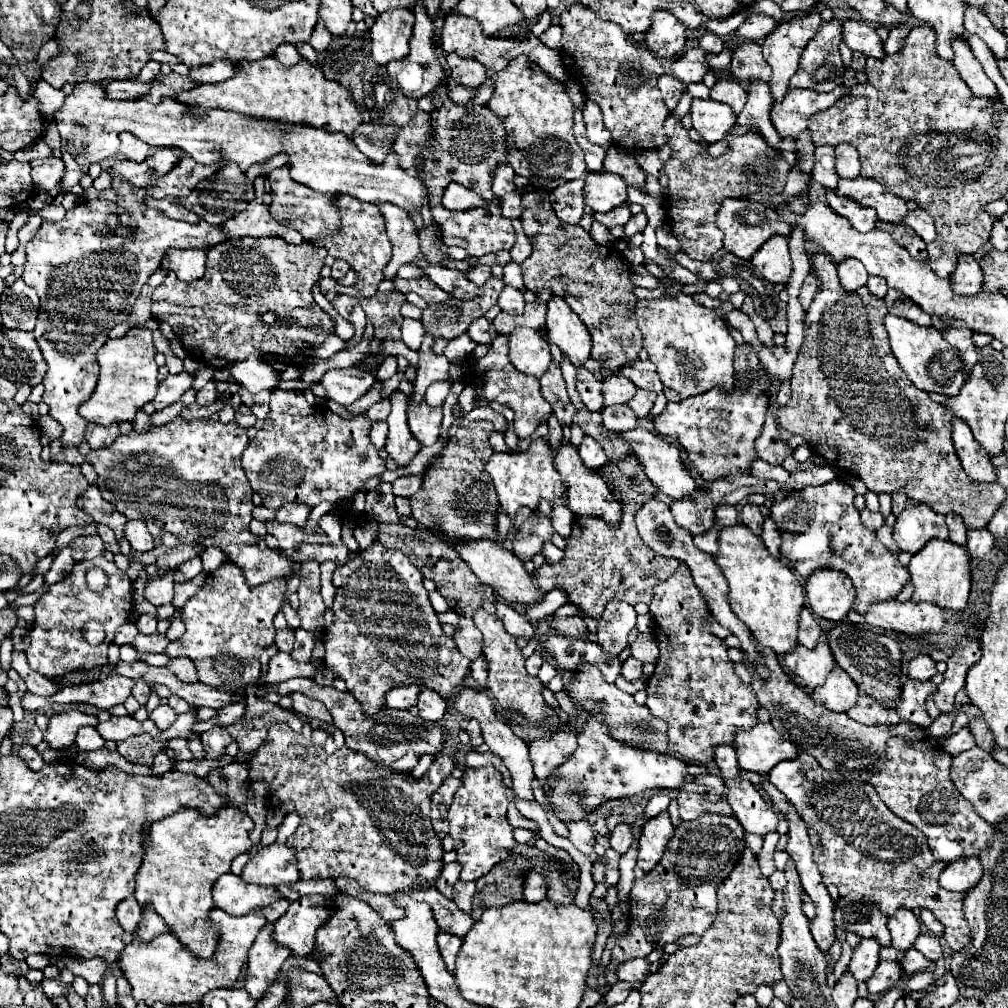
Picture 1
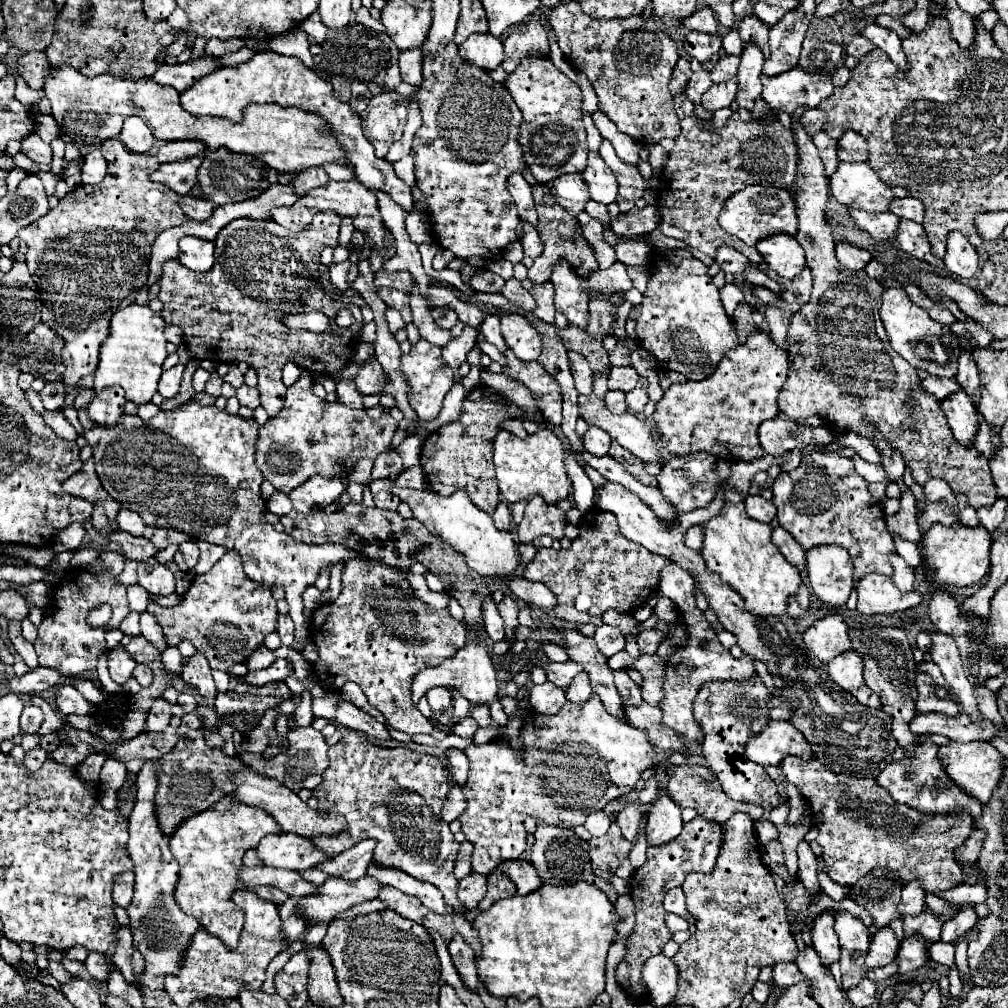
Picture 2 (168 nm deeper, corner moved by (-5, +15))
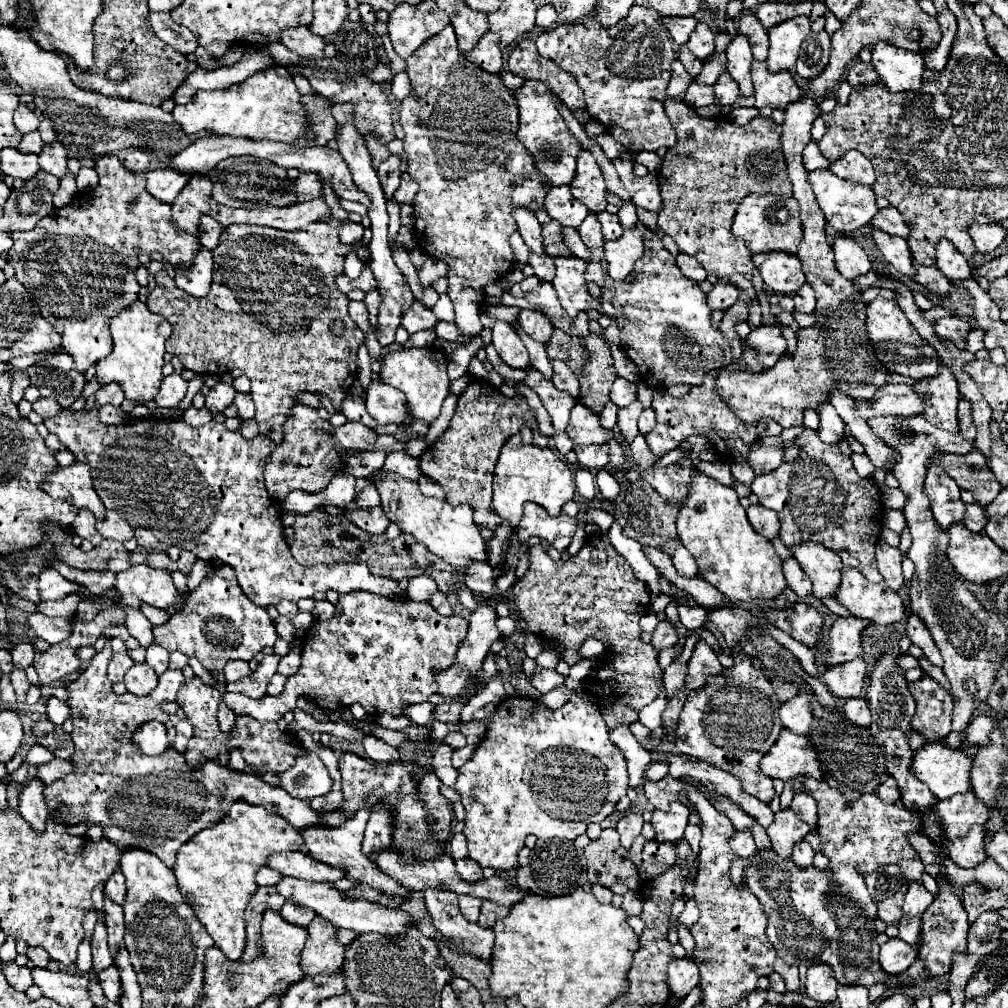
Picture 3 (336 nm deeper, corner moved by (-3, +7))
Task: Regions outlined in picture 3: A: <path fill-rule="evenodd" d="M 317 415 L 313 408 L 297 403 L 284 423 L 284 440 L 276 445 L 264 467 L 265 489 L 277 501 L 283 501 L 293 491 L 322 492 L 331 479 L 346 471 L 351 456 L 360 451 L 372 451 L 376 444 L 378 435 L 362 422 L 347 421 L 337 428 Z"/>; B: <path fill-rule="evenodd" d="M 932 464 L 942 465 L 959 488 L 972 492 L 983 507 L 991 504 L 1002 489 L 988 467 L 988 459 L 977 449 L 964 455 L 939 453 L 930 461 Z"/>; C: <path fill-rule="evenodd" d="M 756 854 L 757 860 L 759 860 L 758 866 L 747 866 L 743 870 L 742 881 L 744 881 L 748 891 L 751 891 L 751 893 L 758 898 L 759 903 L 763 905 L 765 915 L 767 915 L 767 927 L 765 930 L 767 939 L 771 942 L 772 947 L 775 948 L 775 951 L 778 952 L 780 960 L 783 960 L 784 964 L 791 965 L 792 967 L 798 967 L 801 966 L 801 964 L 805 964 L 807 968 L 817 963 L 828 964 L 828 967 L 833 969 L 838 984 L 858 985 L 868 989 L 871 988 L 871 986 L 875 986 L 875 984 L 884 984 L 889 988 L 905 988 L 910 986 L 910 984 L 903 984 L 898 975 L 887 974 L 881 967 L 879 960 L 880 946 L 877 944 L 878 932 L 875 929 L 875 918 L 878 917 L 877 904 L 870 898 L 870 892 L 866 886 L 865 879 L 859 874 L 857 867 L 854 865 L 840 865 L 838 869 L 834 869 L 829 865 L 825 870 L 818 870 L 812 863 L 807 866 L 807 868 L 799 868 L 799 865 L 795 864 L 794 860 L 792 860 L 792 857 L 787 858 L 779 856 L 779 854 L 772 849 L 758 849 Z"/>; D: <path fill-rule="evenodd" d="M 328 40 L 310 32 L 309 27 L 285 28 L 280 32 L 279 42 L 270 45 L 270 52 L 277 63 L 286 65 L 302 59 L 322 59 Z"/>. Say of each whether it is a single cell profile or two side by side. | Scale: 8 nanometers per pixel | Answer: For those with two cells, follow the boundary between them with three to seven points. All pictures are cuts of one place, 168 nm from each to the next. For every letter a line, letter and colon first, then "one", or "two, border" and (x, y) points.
A: one
B: one
C: one
D: two, border (279, 42), (291, 50), (302, 58)

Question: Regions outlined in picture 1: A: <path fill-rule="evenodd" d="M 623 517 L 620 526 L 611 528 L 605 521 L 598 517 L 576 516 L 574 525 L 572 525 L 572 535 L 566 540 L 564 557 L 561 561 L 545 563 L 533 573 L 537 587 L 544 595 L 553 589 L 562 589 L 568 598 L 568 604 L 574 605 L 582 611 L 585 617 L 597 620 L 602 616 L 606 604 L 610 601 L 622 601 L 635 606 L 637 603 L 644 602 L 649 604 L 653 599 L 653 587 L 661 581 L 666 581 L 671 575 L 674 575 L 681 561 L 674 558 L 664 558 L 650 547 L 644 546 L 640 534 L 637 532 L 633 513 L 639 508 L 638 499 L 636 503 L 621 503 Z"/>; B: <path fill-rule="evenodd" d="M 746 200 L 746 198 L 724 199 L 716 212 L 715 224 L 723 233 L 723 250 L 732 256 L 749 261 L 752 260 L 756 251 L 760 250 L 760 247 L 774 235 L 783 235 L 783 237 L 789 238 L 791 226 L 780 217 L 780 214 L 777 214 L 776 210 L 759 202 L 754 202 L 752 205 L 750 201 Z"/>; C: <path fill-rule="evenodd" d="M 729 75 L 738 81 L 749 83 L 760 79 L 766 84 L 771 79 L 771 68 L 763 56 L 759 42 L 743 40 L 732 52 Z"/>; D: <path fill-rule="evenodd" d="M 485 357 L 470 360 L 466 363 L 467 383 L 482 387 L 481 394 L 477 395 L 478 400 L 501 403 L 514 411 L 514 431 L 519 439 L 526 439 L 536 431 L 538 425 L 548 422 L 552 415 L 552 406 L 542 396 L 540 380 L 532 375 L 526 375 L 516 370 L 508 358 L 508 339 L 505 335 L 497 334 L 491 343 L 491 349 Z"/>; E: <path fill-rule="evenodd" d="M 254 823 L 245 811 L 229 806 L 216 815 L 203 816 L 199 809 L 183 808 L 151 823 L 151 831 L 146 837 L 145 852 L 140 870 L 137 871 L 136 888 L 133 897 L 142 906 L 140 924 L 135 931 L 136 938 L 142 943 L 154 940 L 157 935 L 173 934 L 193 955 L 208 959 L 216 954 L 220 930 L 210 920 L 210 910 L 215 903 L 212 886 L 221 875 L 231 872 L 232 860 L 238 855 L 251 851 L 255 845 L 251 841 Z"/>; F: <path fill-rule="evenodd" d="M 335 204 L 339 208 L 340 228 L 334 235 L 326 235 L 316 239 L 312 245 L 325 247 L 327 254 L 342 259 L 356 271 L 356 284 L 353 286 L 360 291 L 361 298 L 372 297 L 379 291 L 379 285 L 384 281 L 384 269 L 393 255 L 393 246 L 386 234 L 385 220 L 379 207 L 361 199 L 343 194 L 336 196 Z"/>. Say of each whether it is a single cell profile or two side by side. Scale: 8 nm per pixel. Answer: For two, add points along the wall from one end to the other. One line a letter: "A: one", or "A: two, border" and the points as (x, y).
A: one
B: one
C: one
D: one
E: two, border (142, 906), (150, 905), (165, 922), (171, 933)
F: one

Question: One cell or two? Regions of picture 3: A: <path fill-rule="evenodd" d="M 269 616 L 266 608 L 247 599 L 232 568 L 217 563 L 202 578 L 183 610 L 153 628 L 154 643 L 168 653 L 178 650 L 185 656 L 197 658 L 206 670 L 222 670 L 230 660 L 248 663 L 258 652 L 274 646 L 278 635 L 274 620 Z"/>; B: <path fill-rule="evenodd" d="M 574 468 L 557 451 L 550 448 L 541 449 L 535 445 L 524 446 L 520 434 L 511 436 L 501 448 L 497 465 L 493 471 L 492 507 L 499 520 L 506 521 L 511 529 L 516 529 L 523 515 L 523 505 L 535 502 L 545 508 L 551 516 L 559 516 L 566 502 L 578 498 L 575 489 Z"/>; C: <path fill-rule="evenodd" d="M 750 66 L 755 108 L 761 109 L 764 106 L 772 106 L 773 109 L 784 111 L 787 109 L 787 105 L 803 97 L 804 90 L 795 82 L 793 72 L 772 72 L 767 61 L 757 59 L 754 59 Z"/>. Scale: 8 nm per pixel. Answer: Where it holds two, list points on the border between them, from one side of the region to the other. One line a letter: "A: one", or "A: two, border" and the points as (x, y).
A: one
B: one
C: one

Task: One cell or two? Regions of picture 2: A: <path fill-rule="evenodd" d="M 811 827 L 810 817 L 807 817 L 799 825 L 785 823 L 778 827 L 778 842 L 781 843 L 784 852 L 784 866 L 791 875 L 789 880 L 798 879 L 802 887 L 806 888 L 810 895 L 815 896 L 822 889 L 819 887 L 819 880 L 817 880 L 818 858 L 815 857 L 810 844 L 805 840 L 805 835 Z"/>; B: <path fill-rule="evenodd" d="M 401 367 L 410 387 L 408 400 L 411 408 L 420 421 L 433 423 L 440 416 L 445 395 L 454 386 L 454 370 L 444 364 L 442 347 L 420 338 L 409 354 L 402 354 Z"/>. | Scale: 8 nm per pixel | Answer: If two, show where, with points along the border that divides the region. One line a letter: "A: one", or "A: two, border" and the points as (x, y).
A: two, border (804, 839), (796, 847), (796, 878)
B: one

